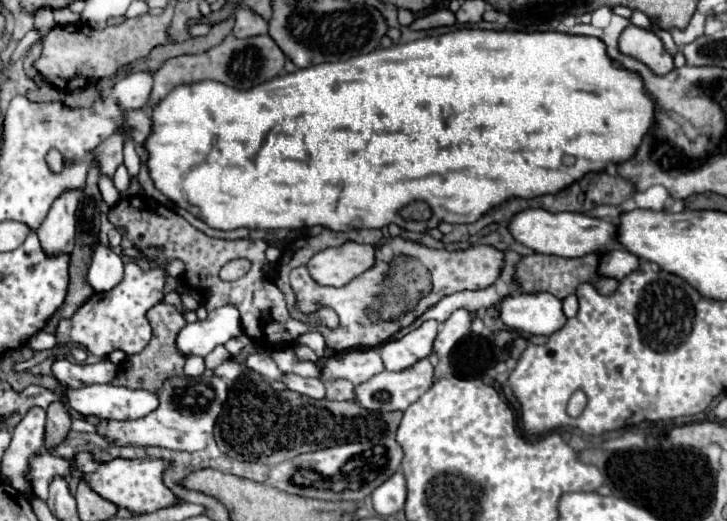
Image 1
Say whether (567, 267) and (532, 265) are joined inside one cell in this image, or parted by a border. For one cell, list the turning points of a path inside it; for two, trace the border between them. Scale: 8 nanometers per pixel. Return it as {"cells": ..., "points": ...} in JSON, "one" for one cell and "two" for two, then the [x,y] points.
{"cells":"one","points":[[549,270]]}

